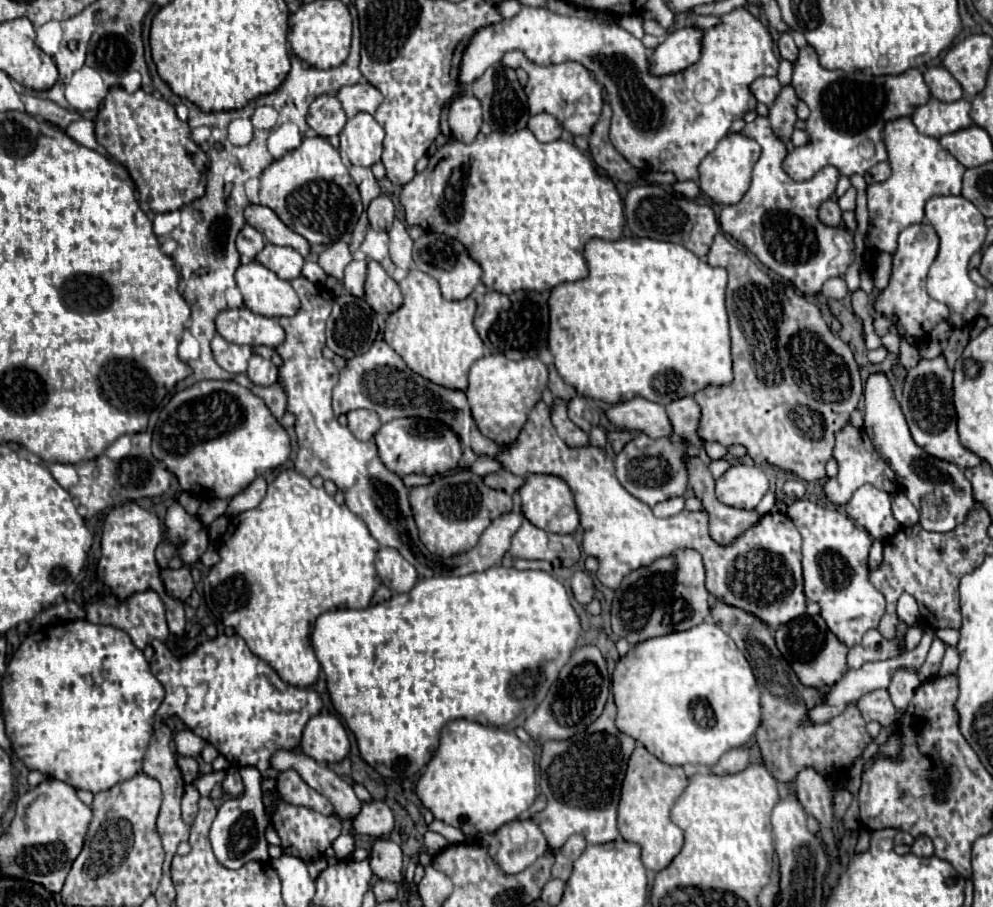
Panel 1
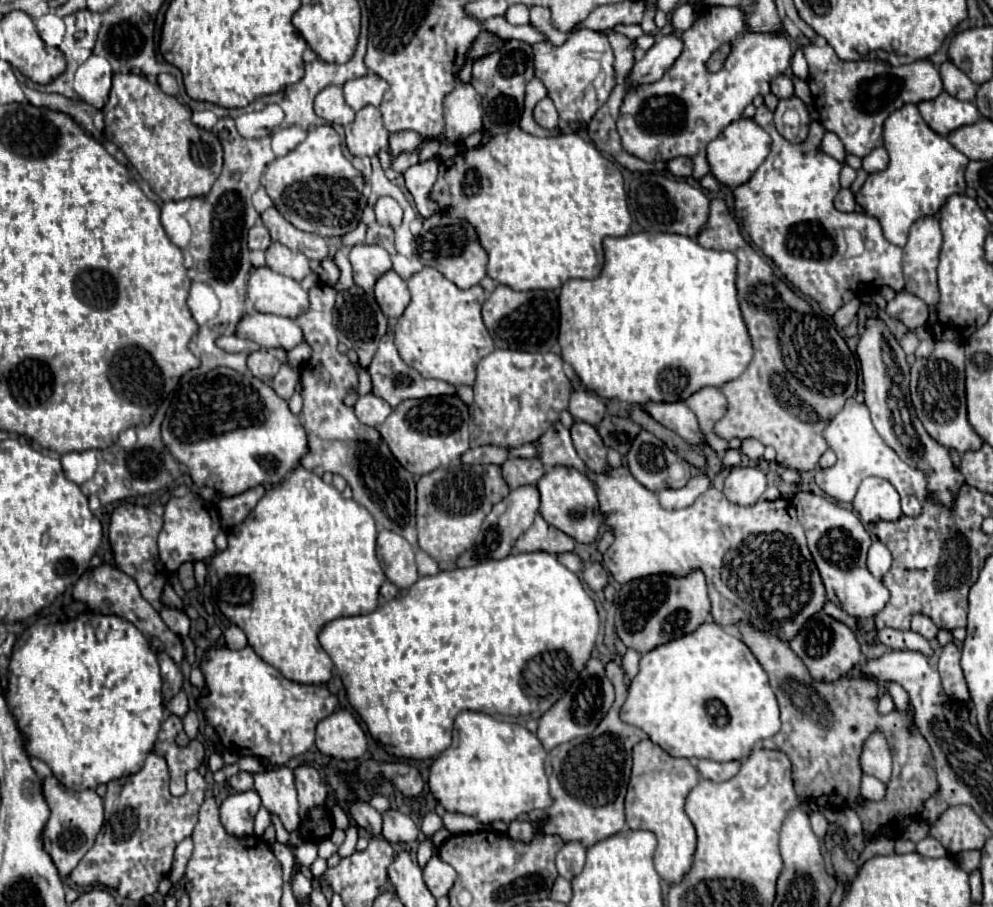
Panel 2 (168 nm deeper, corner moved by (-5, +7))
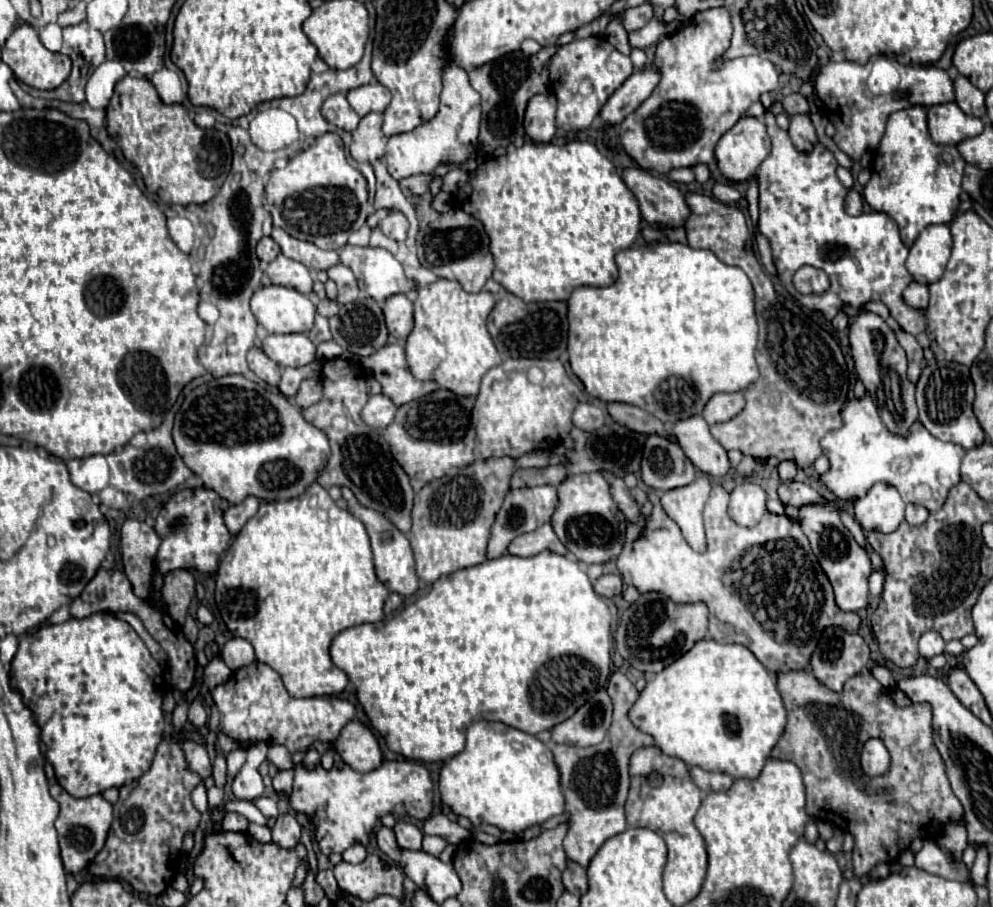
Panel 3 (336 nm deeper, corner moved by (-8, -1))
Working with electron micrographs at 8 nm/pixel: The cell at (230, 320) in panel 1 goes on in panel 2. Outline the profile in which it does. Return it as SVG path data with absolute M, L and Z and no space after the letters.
M246 314L238 322L236 336L252 340L262 348L284 348L290 350L302 342L302 330L292 318L274 314Z

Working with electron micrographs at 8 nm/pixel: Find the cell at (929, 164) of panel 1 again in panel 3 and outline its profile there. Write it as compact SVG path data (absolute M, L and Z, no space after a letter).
M911 106L899 112L893 112L887 120L885 136L879 148L873 152L871 164L871 180L863 188L865 202L877 210L889 214L901 230L901 238L905 246L911 246L919 232L929 224L949 224L953 220L953 212L959 206L961 194L961 178L963 178L965 160L955 146L941 146L935 144L927 132L927 112L923 106Z

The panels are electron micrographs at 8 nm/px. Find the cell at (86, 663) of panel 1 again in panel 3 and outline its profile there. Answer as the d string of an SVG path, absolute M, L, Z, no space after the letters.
M97 612L93 616L87 618L71 618L63 624L45 624L37 630L33 630L31 634L23 634L19 638L19 648L11 660L11 684L15 690L19 690L23 694L25 704L33 710L37 724L41 728L41 742L45 744L45 758L47 762L53 764L55 768L55 776L59 780L59 784L73 796L73 798L87 798L91 794L101 794L107 788L113 786L123 786L127 782L137 780L141 774L145 774L149 770L149 764L153 762L155 756L155 748L157 744L163 740L163 710L161 710L161 702L163 702L163 672L161 666L157 664L157 660L151 656L151 652L147 650L145 642L137 636L137 632L123 620L115 618L109 612Z

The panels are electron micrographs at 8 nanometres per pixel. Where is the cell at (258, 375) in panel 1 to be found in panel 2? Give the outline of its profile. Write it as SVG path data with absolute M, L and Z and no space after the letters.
M258 350L248 356L248 370L256 378L260 378L264 384L270 384L270 380L276 376L278 368L280 368L280 362L274 356L270 356L266 350Z

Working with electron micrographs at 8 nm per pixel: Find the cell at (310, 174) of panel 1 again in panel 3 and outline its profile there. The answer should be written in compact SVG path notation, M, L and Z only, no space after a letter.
M339 134L319 136L307 150L301 150L285 168L273 170L265 186L273 226L283 228L293 238L313 242L323 250L339 250L357 232L369 214L367 180L347 158Z

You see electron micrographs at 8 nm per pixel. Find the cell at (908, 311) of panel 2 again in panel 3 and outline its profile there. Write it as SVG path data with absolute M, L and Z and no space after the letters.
M911 282L905 292L903 298L909 306L913 308L927 308L927 300L929 300L929 286L921 284L921 282Z

